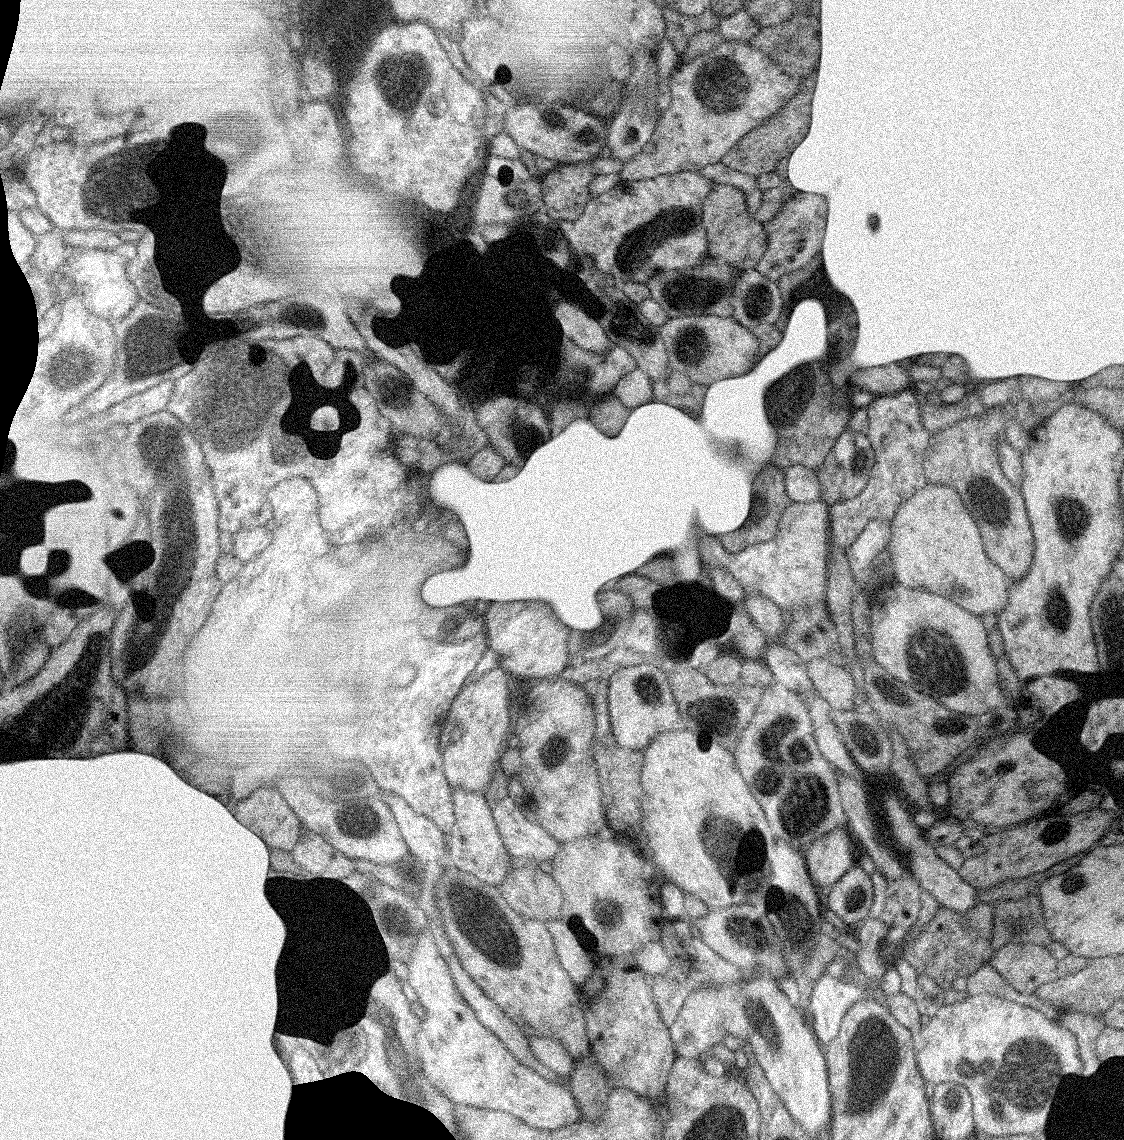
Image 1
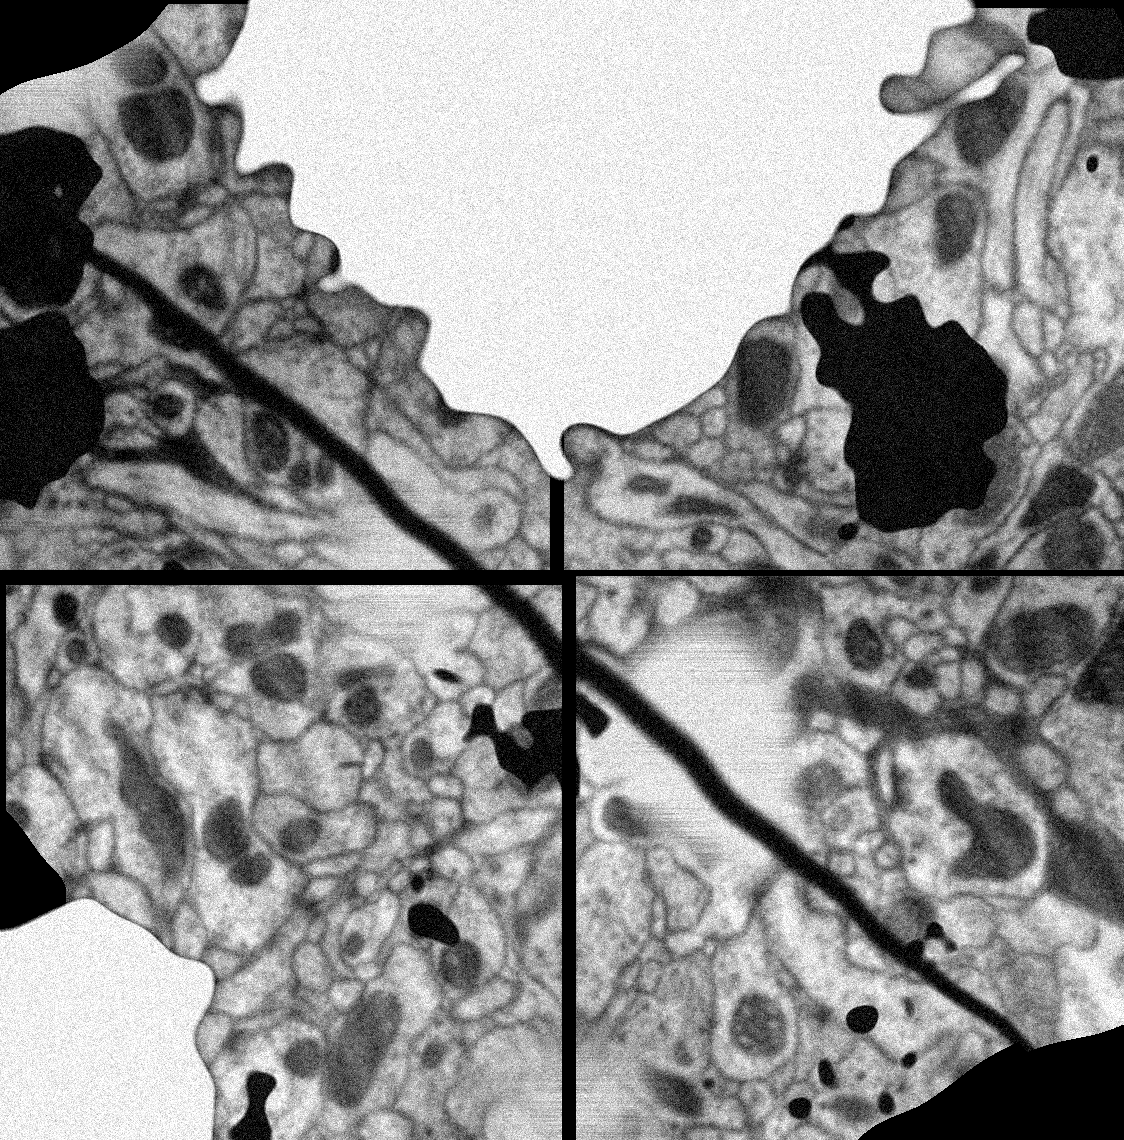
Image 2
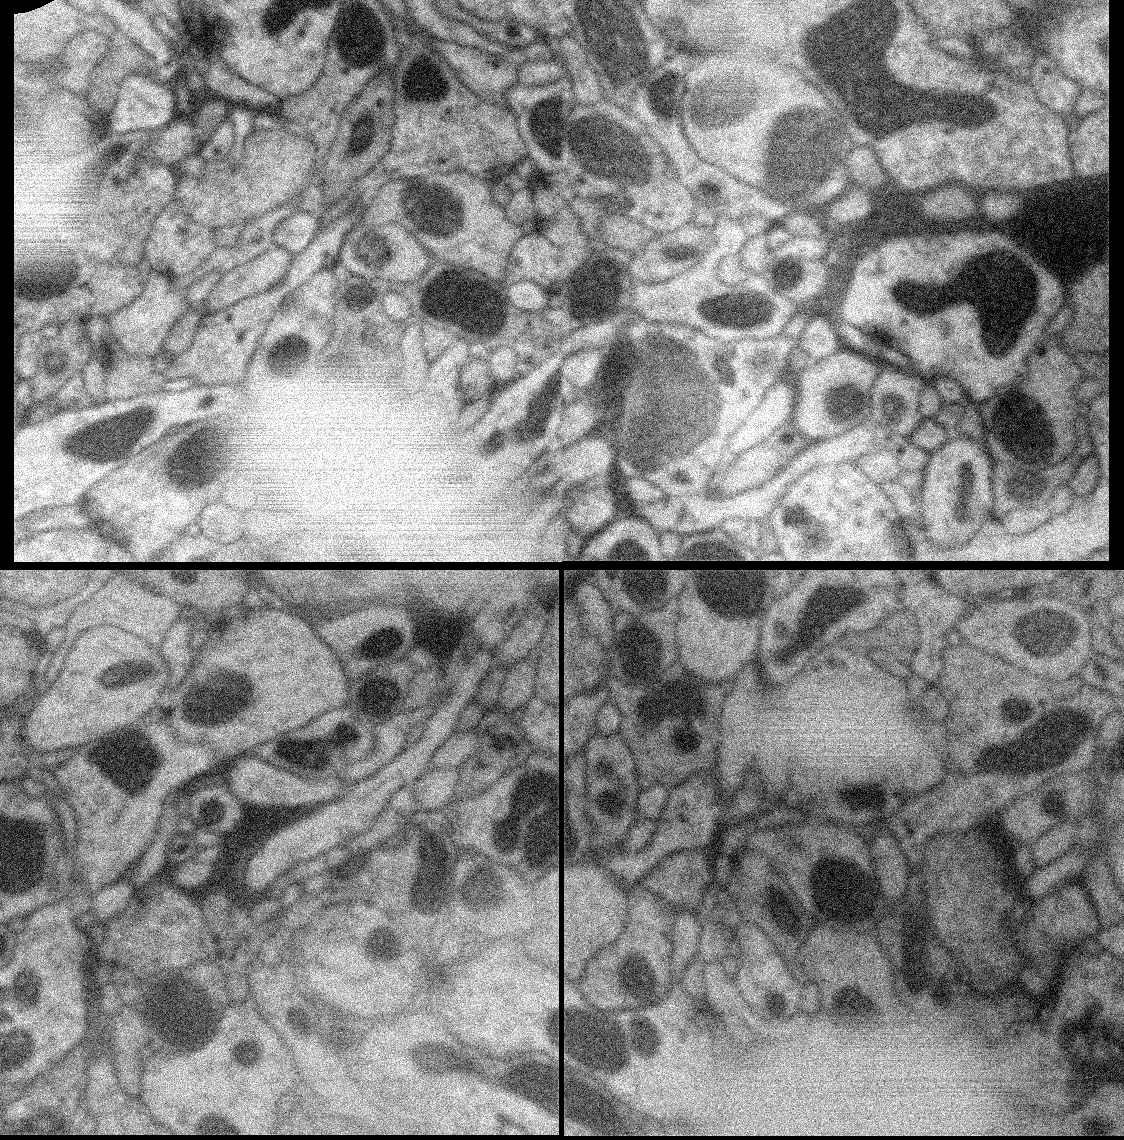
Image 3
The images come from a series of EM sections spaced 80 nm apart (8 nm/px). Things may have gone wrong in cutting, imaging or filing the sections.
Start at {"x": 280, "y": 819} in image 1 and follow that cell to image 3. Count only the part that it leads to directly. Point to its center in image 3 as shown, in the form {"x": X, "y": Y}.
{"x": 262, "y": 274}

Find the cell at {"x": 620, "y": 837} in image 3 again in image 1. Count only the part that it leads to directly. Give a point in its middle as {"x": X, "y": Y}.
{"x": 846, "y": 468}

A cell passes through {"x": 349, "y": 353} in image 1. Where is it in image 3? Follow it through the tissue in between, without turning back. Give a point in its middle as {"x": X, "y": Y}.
{"x": 618, "y": 232}

